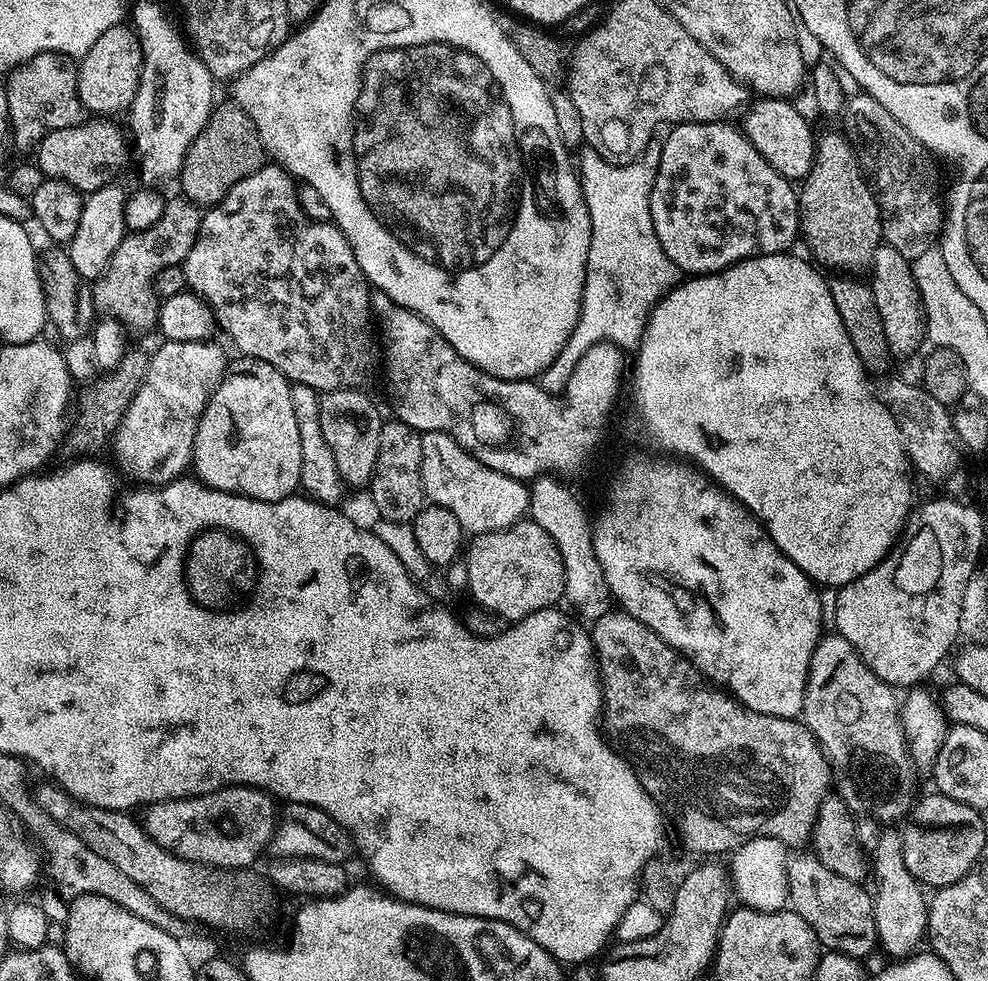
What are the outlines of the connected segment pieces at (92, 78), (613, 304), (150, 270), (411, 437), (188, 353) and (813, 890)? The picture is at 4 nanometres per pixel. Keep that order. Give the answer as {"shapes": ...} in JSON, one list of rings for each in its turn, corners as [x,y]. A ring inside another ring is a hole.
{"shapes":[[[[118,23],[106,30],[106,34],[102,34],[102,38],[98,38],[98,42],[94,42],[94,46],[90,46],[90,50],[78,60],[76,81],[84,112],[96,118],[116,118],[119,112],[127,113],[140,85],[143,61],[140,40],[131,27]]],[[[654,138],[639,160],[622,166],[606,163],[593,148],[585,147],[579,153],[581,154],[580,164],[578,160],[580,189],[584,191],[584,201],[588,207],[592,227],[586,262],[586,282],[580,317],[566,346],[562,346],[558,358],[554,358],[554,362],[550,362],[550,366],[546,366],[546,370],[538,377],[540,387],[548,392],[563,393],[582,356],[596,345],[615,345],[621,350],[635,349],[640,339],[644,337],[644,327],[648,324],[648,314],[652,311],[652,307],[678,283],[678,269],[674,266],[674,262],[670,262],[670,258],[666,258],[662,250],[662,242],[658,242],[654,234],[654,222],[650,214],[650,194],[660,161],[660,145],[661,141]]],[[[183,198],[177,200],[169,199],[164,206],[162,218],[158,218],[158,222],[154,226],[150,226],[141,232],[128,232],[124,240],[118,246],[118,250],[114,252],[108,268],[104,271],[103,276],[99,277],[91,285],[92,300],[100,308],[109,308],[111,315],[121,322],[129,322],[128,320],[148,320],[155,321],[158,311],[158,297],[154,291],[154,279],[163,268],[175,268],[183,265],[184,260],[190,254],[190,250],[194,246],[194,242],[198,238],[198,230],[200,229],[201,209]]],[[[392,418],[381,423],[378,438],[378,462],[372,471],[370,489],[375,515],[381,520],[411,525],[415,516],[426,506],[422,482],[422,435],[401,420]]],[[[164,340],[161,348],[151,353],[148,361],[148,369],[146,370],[146,378],[142,382],[142,386],[138,390],[138,394],[134,394],[134,398],[130,402],[130,406],[126,410],[126,414],[122,418],[122,422],[116,427],[116,435],[114,437],[114,445],[120,458],[121,464],[128,470],[132,476],[137,476],[137,481],[143,482],[148,486],[159,486],[161,484],[169,484],[171,480],[183,477],[184,471],[189,471],[192,462],[192,451],[194,450],[194,434],[198,430],[198,422],[202,418],[202,414],[206,410],[206,406],[210,402],[210,398],[216,393],[216,388],[223,382],[226,375],[226,360],[224,364],[224,352],[218,345],[212,344],[208,340],[195,340],[194,342],[174,342],[173,340]]],[[[814,854],[808,856],[796,855],[788,862],[788,904],[791,911],[797,912],[802,919],[812,927],[814,934],[820,939],[821,945],[827,951],[841,952],[855,958],[867,958],[877,951],[878,941],[873,912],[873,893],[863,887],[863,883],[842,878],[842,874],[834,874]]]]}

